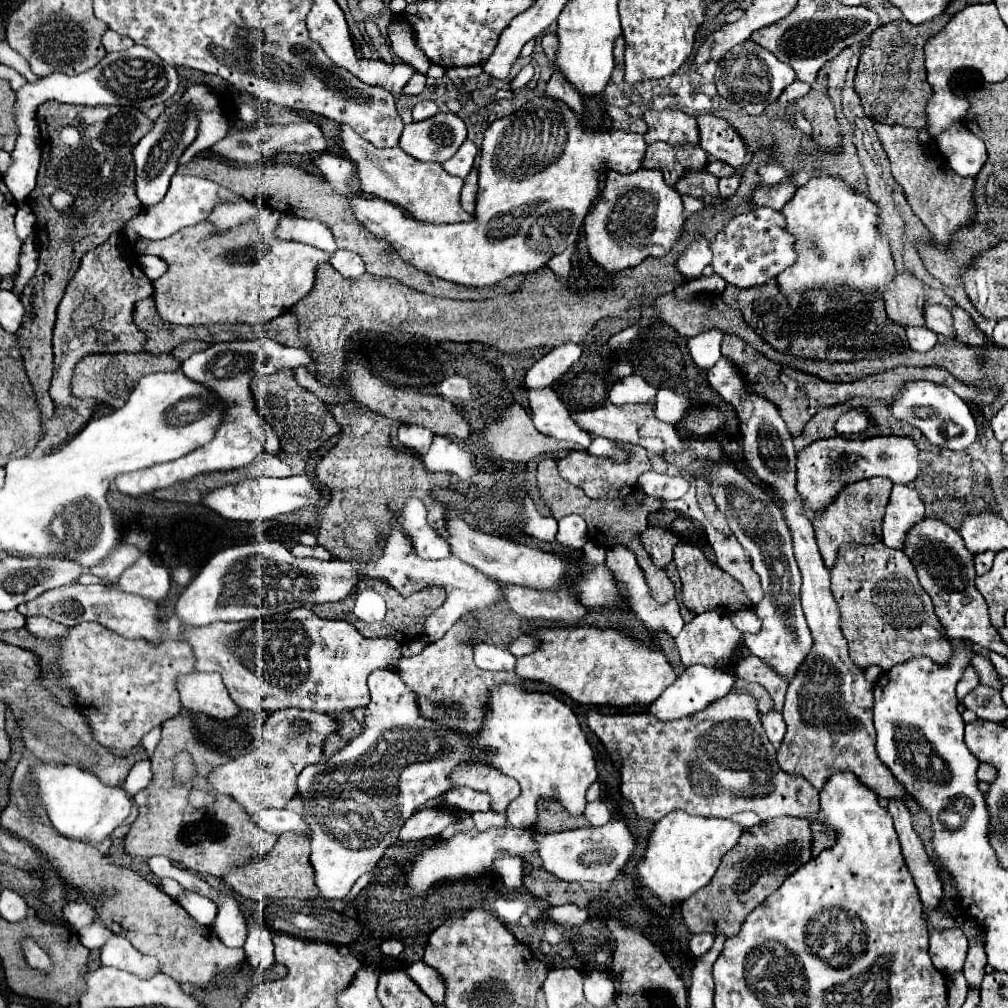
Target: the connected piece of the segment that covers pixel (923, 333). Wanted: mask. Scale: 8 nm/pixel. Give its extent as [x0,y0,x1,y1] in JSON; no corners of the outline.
[907,328,937,352]

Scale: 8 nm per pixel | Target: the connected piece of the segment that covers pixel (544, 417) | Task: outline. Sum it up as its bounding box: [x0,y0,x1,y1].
[529,388,591,448]

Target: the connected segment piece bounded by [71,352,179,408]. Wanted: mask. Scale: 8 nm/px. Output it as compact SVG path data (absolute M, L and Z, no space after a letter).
M139 352L139 354L95 354L95 356L87 356L83 358L73 374L71 380L71 388L73 388L73 396L77 398L93 398L99 402L105 402L113 408L121 408L129 394L133 392L135 384L151 374L151 372L173 372L179 368L179 362L173 360L169 354L161 354L161 356L153 356L149 352Z

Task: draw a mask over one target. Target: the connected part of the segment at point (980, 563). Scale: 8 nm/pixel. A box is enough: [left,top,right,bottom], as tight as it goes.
[975,552,995,576]

